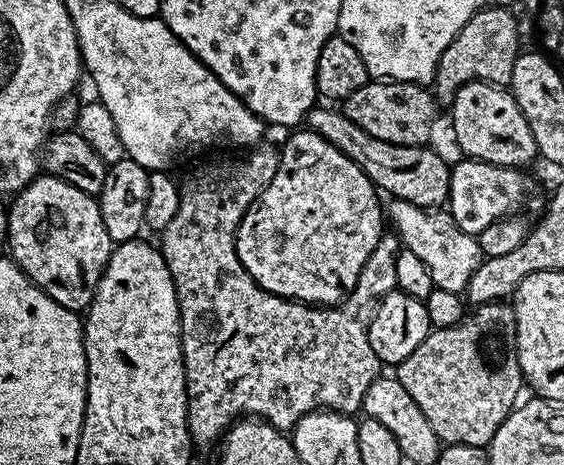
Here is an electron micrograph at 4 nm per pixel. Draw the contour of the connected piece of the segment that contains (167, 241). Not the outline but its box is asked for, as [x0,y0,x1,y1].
[160,144,400,446]

